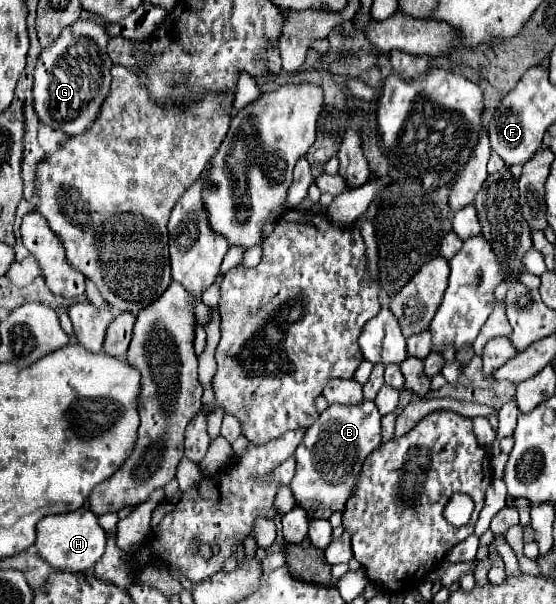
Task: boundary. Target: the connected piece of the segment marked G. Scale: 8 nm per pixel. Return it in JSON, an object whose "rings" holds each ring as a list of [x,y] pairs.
{"rings":[[[77,20],[73,26],[67,26],[65,32],[53,42],[53,46],[43,48],[37,66],[35,66],[35,82],[33,82],[33,108],[39,120],[43,120],[53,130],[61,130],[67,136],[79,136],[87,132],[87,128],[95,122],[95,116],[99,116],[99,110],[103,106],[103,100],[107,98],[109,86],[111,86],[111,58],[107,54],[107,42],[111,36],[105,32],[105,28],[93,20]]]}

